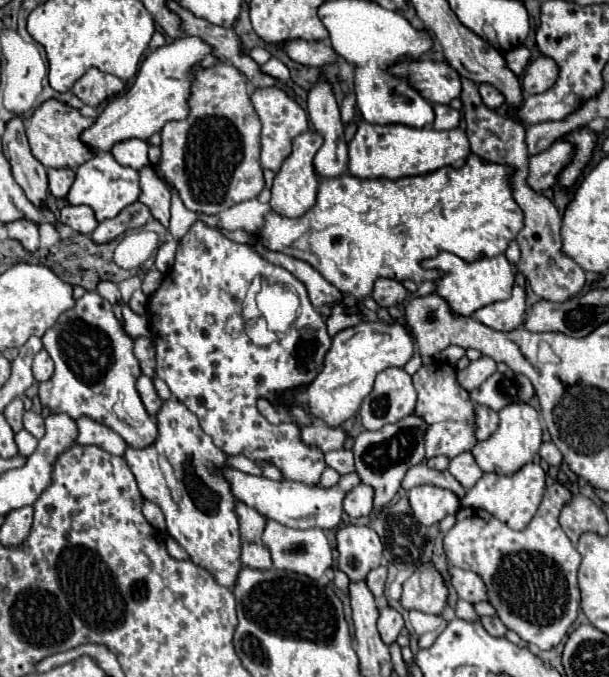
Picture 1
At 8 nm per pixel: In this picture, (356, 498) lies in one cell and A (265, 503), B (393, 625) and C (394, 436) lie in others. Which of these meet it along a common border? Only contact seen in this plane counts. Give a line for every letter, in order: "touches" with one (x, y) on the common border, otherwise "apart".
A: touches (344, 497)
B: apart
C: touches (372, 491)

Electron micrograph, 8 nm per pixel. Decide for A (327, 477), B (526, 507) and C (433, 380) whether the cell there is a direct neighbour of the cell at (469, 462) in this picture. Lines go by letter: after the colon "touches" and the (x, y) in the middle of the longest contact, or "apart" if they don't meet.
A: apart
B: touches (476, 482)
C: touches (460, 453)

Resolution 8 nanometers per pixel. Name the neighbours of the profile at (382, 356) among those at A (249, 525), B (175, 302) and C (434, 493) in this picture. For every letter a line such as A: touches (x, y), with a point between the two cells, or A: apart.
A: apart
B: touches (286, 390)
C: apart

